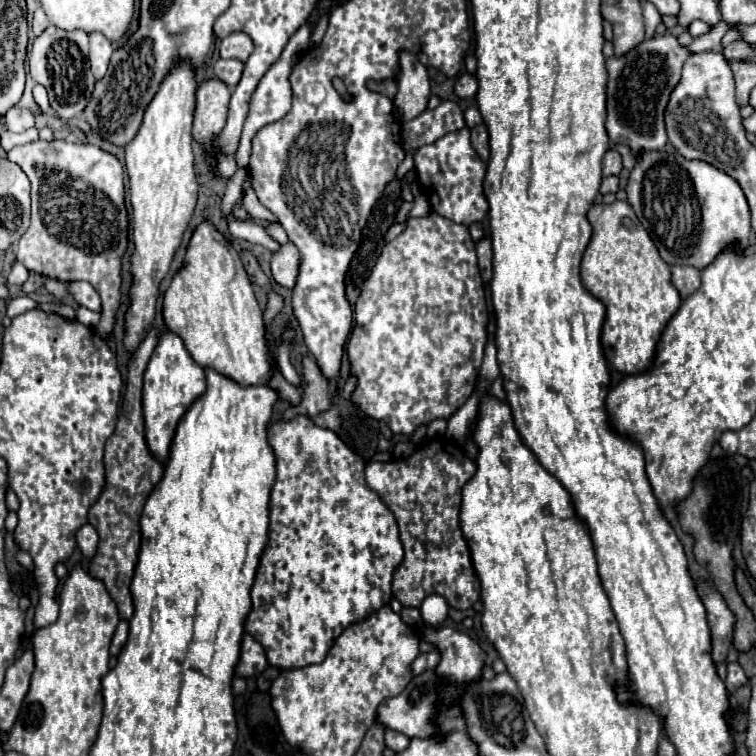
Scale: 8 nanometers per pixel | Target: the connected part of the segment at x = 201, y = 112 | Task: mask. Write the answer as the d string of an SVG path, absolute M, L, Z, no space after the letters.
M219 78L207 80L197 90L197 110L193 122L193 138L207 146L213 138L219 136L227 122L227 108L229 108L231 88Z

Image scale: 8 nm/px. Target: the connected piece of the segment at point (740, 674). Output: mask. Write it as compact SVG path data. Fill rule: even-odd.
M731 662L731 664L727 666L727 680L725 680L727 690L733 692L733 690L737 690L739 686L743 686L743 684L747 684L747 682L749 682L749 678L745 676L743 668L741 668L737 662Z

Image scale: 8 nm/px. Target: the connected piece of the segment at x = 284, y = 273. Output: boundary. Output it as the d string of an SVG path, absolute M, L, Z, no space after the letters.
M291 242L281 244L279 250L273 252L271 256L271 274L275 282L285 288L293 288L297 272L299 272L299 250Z

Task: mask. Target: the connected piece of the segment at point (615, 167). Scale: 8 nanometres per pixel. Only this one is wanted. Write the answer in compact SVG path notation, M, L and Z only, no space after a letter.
M609 150L607 154L605 154L605 158L603 158L603 176L611 176L611 174L619 174L621 172L621 156L619 156L619 152L617 150Z

